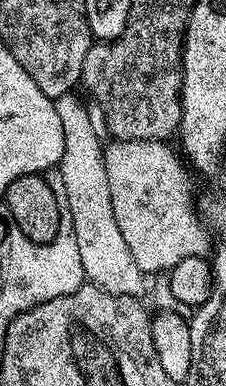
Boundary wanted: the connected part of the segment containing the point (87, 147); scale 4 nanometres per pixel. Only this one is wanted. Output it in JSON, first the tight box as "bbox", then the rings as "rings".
{"bbox":[54,93,146,297],"rings":[[[76,93],[63,95],[54,102],[58,118],[62,121],[64,138],[64,152],[58,168],[59,186],[66,204],[67,222],[74,229],[74,237],[78,241],[84,278],[98,289],[106,289],[106,293],[140,297],[143,296],[146,276],[134,262],[134,256],[118,230],[118,221],[114,221],[114,205],[110,205],[110,181],[106,181],[105,144],[100,143],[102,135],[90,125],[89,104],[78,96]]]}

